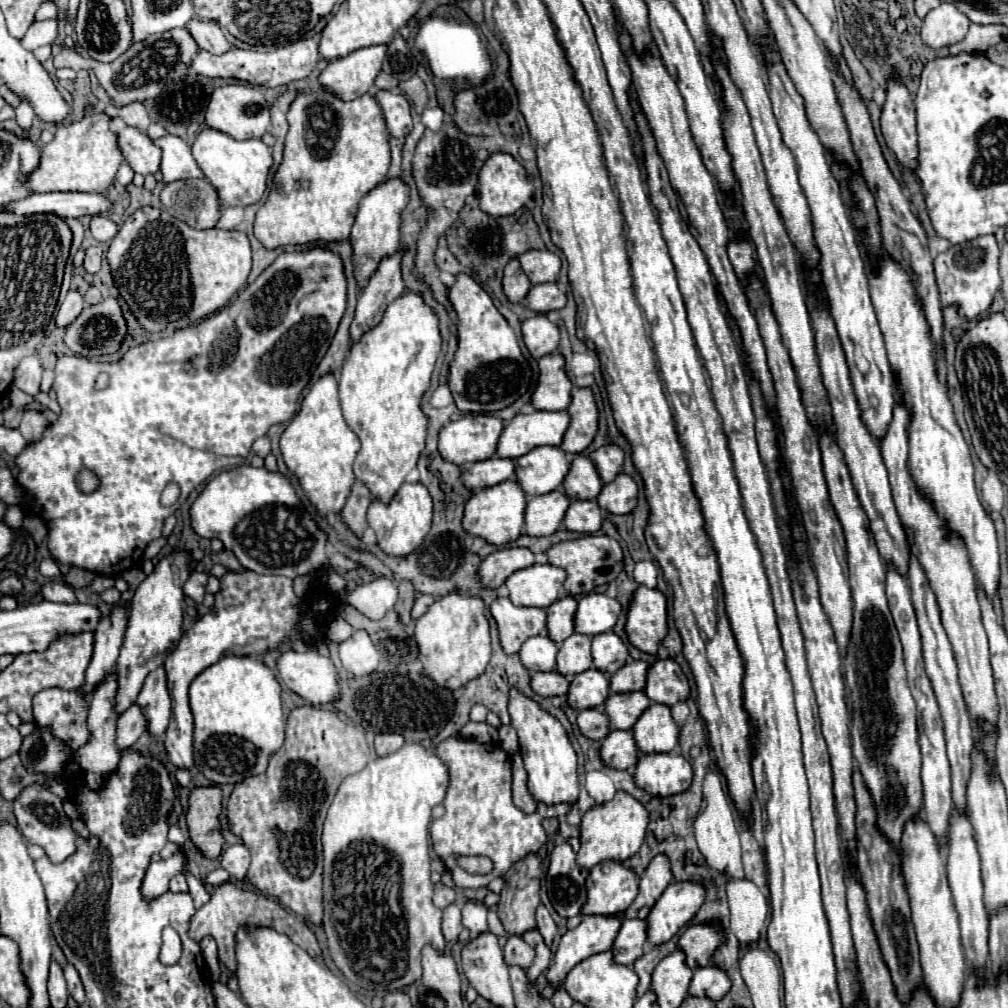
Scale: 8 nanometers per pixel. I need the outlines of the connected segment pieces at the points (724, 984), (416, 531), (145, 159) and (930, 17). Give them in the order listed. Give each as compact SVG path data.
M710 964L704 968L696 968L692 982L690 982L690 994L710 996L716 1002L730 990L730 986L732 986L732 982L730 982L726 970Z
M404 482L388 504L374 498L368 508L368 524L376 532L378 546L386 554L406 556L406 552L412 552L414 548L418 548L418 544L422 544L424 536L430 532L432 498L428 488L422 482Z
M132 126L120 128L118 144L122 148L124 160L132 166L134 172L146 176L146 174L156 174L160 170L162 150L154 144L154 140L146 132Z
M942 2L938 8L930 10L922 24L922 40L930 48L950 46L960 42L968 32L970 20L954 4Z

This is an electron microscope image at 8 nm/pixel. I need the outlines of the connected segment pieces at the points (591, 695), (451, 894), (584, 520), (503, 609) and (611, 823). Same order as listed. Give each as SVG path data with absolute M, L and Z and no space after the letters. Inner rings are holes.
M590 668L572 678L570 692L568 692L568 704L576 710L602 708L608 696L610 696L608 674L598 668Z
M442 882L434 884L434 904L436 904L438 908L446 908L446 906L450 906L450 904L454 902L454 898L456 898L454 888L444 886Z
M586 500L586 502L572 502L566 516L564 524L572 532L584 532L584 534L594 534L600 530L604 522L604 512L598 506L596 500Z
M498 598L490 606L494 620L498 622L500 644L506 654L518 654L520 646L538 634L546 632L546 610L514 606L510 598Z
M618 790L616 796L610 802L592 806L584 816L580 824L580 850L576 854L576 860L584 868L592 868L600 860L626 860L632 854L636 854L644 842L646 826L648 826L650 814L642 802L632 798L628 792Z

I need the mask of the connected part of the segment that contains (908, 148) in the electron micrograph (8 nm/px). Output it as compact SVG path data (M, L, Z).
M892 80L886 90L888 98L882 108L882 134L888 148L898 162L912 174L918 168L918 140L916 140L916 112L908 90Z

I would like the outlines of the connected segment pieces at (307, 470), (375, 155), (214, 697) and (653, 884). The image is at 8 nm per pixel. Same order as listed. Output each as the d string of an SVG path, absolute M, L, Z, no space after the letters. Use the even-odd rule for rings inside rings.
M326 372L322 378L318 378L302 398L300 412L280 436L280 450L286 466L298 476L304 494L312 500L318 512L324 516L340 512L354 482L352 464L360 450L360 440L342 416L338 382L332 372Z
M320 86L318 90L298 92L288 108L286 118L290 130L286 134L284 160L274 176L274 184L278 184L278 190L272 190L266 204L258 210L254 234L266 248L344 240L350 236L350 230L354 226L358 202L370 188L386 178L390 168L390 134L386 132L382 108L372 92L346 102L338 98L332 90Z
M230 654L200 672L190 684L188 696L194 714L194 762L202 770L202 774L216 784L236 784L244 778L262 774L270 762L270 756L284 744L286 728L282 688L274 672L262 660Z
M664 854L654 856L640 878L640 892L636 900L630 904L630 908L624 912L624 918L646 918L672 880L674 876L670 870L668 856Z

